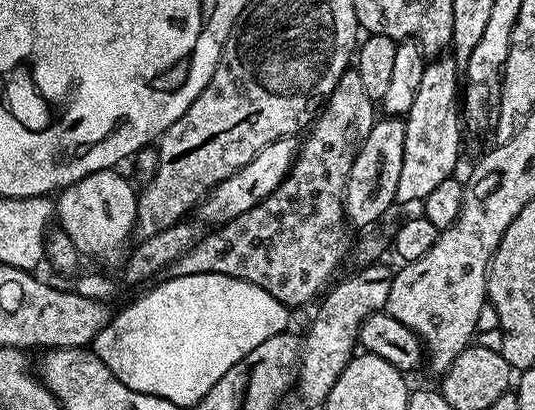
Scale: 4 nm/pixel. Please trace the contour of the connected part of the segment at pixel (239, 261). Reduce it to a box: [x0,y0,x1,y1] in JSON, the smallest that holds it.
[165,69,376,309]

